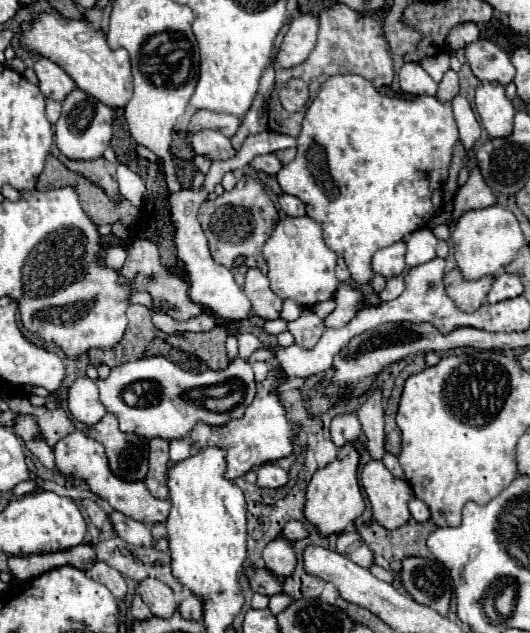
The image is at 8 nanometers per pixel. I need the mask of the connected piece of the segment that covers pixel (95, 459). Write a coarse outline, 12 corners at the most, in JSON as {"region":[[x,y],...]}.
{"region":[[85,430],[55,444],[63,474],[81,478],[113,510],[165,522],[169,500],[145,482],[111,474],[105,448]]}

